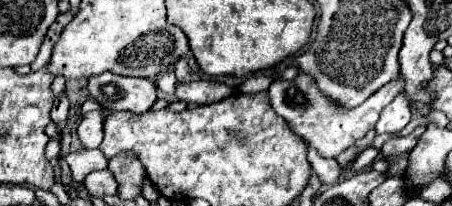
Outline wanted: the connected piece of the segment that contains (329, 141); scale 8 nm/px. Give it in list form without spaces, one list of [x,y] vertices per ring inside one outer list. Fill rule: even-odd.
[[[298,74],[294,80],[278,78],[272,82],[268,92],[270,92],[272,108],[276,110],[276,114],[280,114],[300,138],[304,138],[308,144],[312,144],[322,156],[336,158],[342,150],[352,146],[358,138],[362,138],[378,122],[382,108],[386,104],[390,104],[390,100],[394,100],[394,96],[398,96],[402,90],[404,90],[404,80],[396,78],[390,84],[386,84],[380,92],[374,92],[364,104],[360,104],[358,108],[352,108],[352,110],[334,106],[334,102],[328,100],[318,90],[316,82],[306,74]]]

